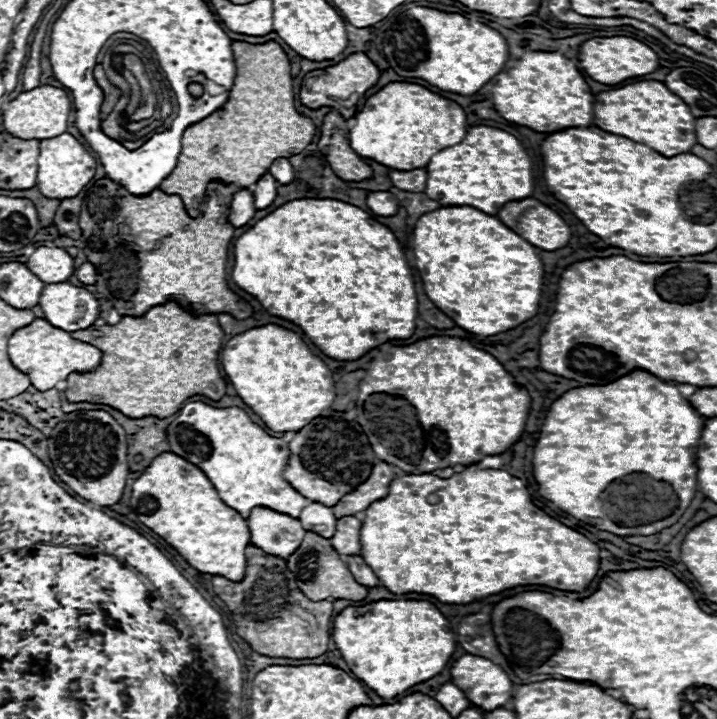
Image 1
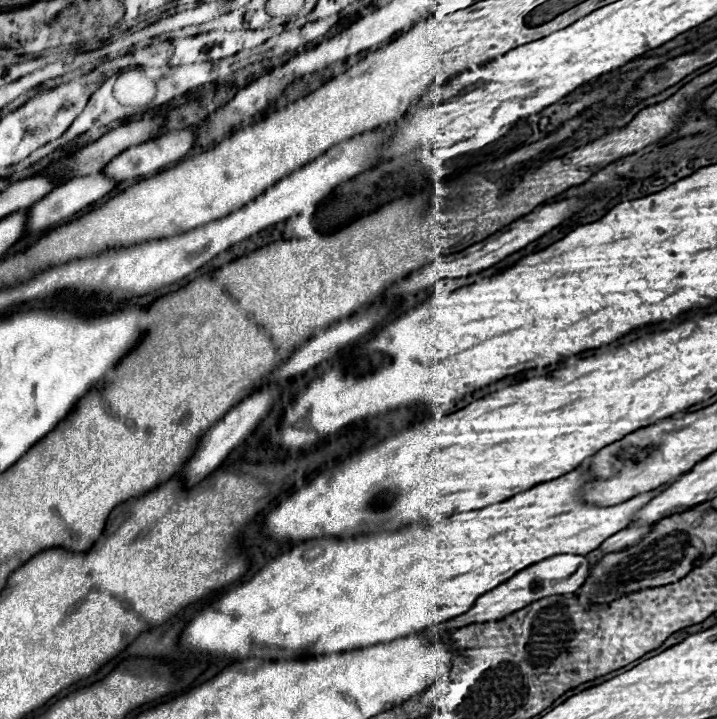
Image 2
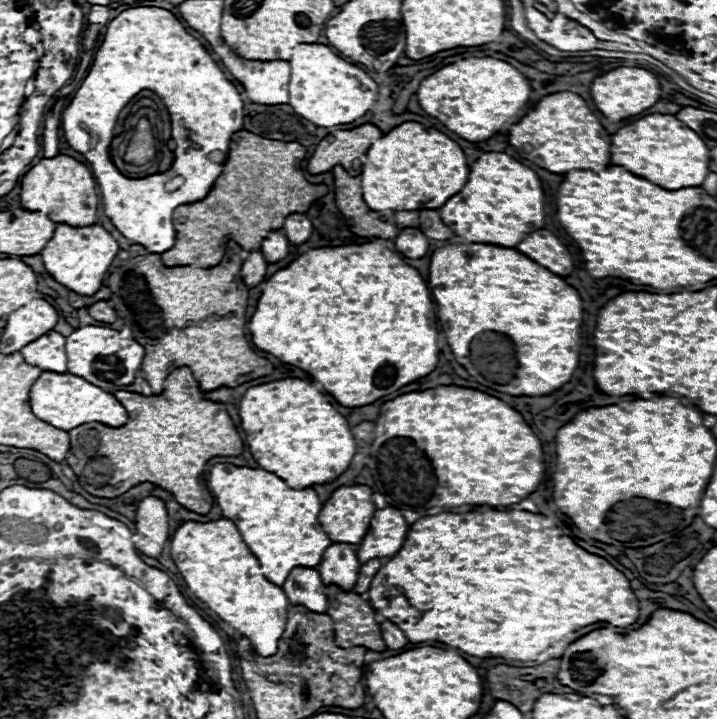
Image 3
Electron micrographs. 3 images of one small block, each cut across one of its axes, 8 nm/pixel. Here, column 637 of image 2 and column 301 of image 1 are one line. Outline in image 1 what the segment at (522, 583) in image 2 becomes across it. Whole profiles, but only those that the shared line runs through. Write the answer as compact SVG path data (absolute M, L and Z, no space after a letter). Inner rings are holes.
M254 508L252 516L248 518L248 528L254 546L284 560L296 552L306 534L300 520L280 516L280 512L272 512L270 508Z

